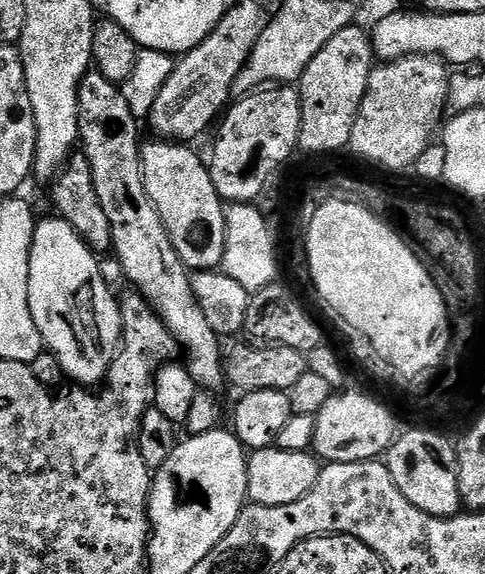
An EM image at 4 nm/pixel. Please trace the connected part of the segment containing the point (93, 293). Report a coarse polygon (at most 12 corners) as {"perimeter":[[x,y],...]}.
{"perimeter":[[39,219],[28,306],[75,385],[98,386],[122,345],[99,257]]}

